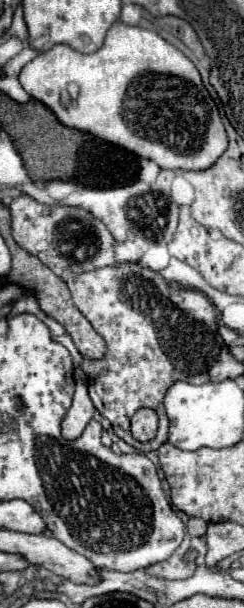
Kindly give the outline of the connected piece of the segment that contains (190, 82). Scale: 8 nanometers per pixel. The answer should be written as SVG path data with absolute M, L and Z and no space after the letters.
M115 22L97 52L81 54L67 44L35 56L19 74L21 86L39 102L43 102L57 120L69 128L89 132L105 142L121 146L141 158L149 158L159 168L205 170L227 148L227 134L219 118L217 106L205 90L197 68L175 46L165 42L157 32L141 26Z

